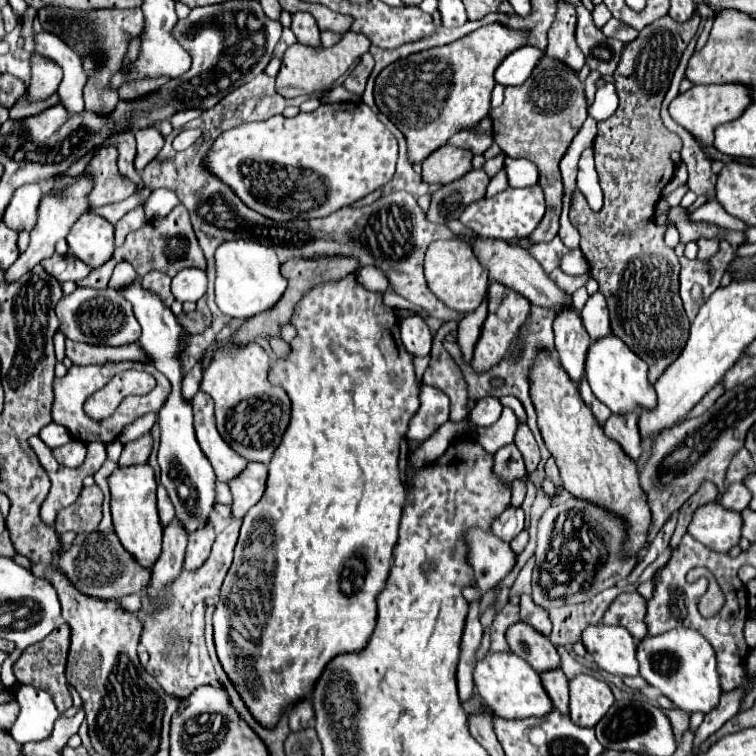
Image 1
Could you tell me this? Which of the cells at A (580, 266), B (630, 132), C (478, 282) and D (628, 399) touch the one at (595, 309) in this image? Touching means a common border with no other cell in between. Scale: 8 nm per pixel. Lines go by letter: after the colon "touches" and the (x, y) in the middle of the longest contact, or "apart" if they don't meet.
A: apart
B: touches (607, 310)
C: apart
D: touches (602, 337)

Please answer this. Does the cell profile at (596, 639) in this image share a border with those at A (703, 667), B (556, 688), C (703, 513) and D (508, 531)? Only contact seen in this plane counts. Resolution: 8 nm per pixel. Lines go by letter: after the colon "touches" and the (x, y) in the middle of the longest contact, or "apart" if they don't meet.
A: touches (636, 658)
B: apart
C: apart
D: apart

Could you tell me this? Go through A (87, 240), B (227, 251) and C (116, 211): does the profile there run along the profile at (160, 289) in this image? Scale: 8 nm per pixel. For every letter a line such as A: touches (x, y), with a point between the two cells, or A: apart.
A: apart
B: apart
C: apart

